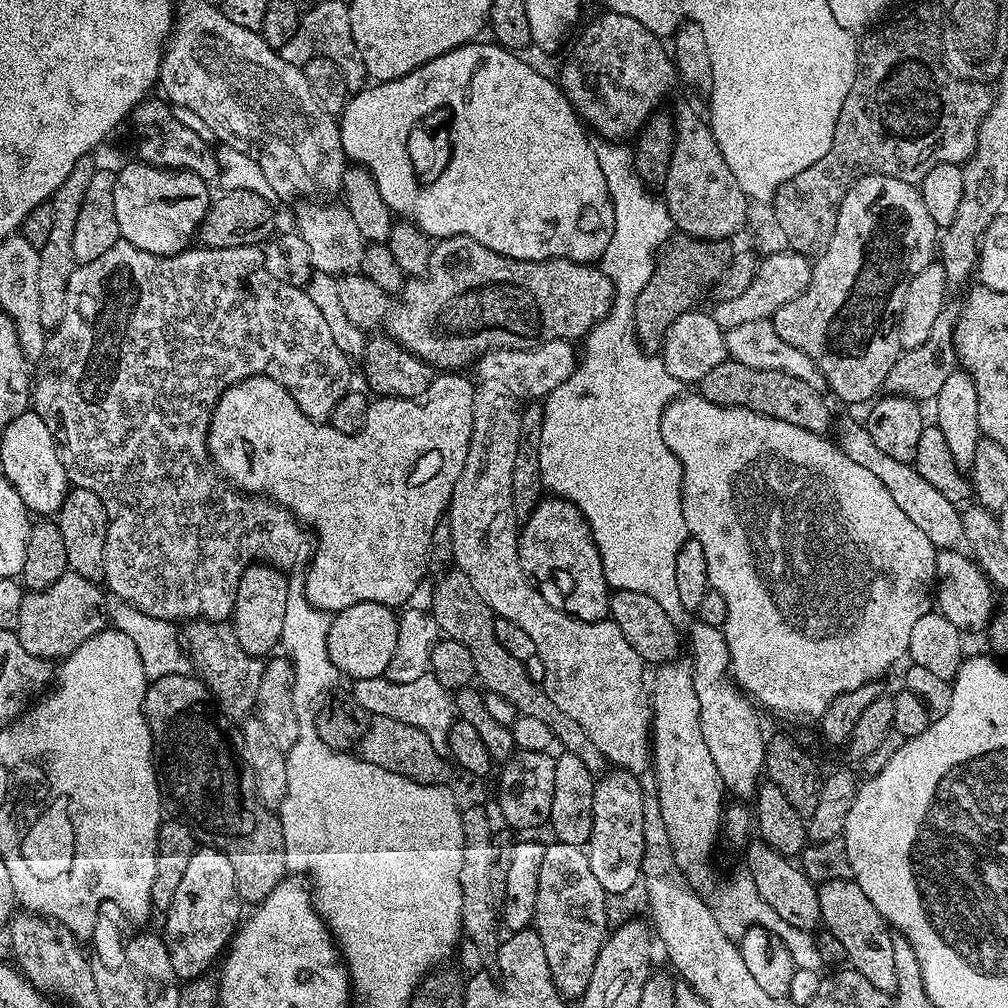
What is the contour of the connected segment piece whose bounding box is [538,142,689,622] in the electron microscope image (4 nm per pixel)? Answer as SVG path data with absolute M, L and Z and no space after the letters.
M600 142L596 144L598 166L602 166L602 175L606 178L606 186L610 190L610 198L614 206L614 238L610 238L610 246L606 246L606 250L600 256L598 267L604 271L606 278L610 278L610 282L616 288L616 296L612 299L612 308L608 312L607 318L598 321L589 330L587 336L583 337L582 355L579 357L574 374L570 374L570 378L566 378L566 382L562 382L562 386L558 386L543 401L544 422L542 424L541 446L538 448L538 466L540 467L541 485L545 489L548 487L552 491L549 493L553 497L569 500L572 504L576 504L578 510L586 518L594 542L600 551L602 568L606 574L609 589L625 588L626 590L634 590L638 594L647 594L649 598L654 598L654 602L658 602L658 606L662 606L662 610L666 610L666 614L670 614L672 620L680 622L683 621L682 618L685 619L686 613L682 602L678 602L678 582L674 582L674 558L678 558L678 550L682 550L685 540L689 539L686 518L682 518L682 478L684 471L678 462L678 458L674 458L674 454L666 446L666 442L662 442L662 414L668 403L681 395L682 385L679 380L674 378L674 374L670 374L670 370L666 370L664 361L659 355L647 356L640 349L640 344L636 341L638 330L634 326L634 302L638 298L642 286L646 286L650 282L650 274L656 268L658 253L669 240L673 239L674 225L668 213L667 203L659 195L656 197L648 193L651 192L649 185L645 184L636 172L634 152L631 147L627 148L628 146L624 142Z

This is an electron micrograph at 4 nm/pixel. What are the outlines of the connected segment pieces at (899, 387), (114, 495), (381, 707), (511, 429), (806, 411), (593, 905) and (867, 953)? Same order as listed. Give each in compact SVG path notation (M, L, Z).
M945 303L942 314L938 314L937 320L934 321L934 327L926 337L926 342L922 342L922 346L914 346L914 350L901 351L894 366L890 366L890 374L883 387L885 393L908 396L917 402L935 401L938 390L942 390L942 386L946 383L946 378L950 378L950 374L957 371L958 368L954 330L960 317L961 305L952 303Z
M120 239L117 244L110 246L110 250L106 250L106 254L94 258L94 262L77 264L68 283L66 314L62 314L62 322L51 329L44 341L44 354L38 361L40 373L37 371L34 376L30 404L44 419L46 426L50 426L52 435L56 438L69 485L82 490L94 490L94 494L98 494L98 498L102 498L106 506L108 533L103 583L107 591L111 595L113 592L117 601L129 604L142 614L152 615L156 619L171 622L191 622L198 619L224 622L232 615L238 582L251 564L270 564L285 574L303 569L314 551L309 533L289 508L256 494L238 494L237 489L216 471L216 465L208 454L208 427L220 395L231 384L237 384L251 376L263 375L286 386L286 390L292 393L294 402L298 402L300 409L312 420L327 421L338 400L349 391L352 384L352 368L348 364L351 364L350 358L342 354L342 350L338 350L334 337L330 335L330 325L326 318L322 318L318 306L310 302L307 291L304 288L286 286L286 282L278 282L278 278L274 278L274 274L266 270L263 247L254 244L237 248L189 246L177 256L155 256Z
M431 674L422 678L414 678L414 682L399 684L384 676L366 678L365 680L352 680L351 699L358 706L365 708L369 717L385 716L398 718L398 722L406 722L406 726L418 726L430 742L434 742L434 750L444 754L448 750L448 735L456 721L455 699L450 695L449 689L438 682L438 678Z
M480 386L476 388L476 397L474 398L474 422L472 423L472 433L470 434L470 442L468 443L466 466L462 466L462 474L454 486L452 500L448 504L448 511L446 513L446 518L450 522L450 530L454 534L455 567L459 569L459 571L465 572L470 578L470 582L474 582L474 590L478 590L478 594L482 594L486 606L490 606L490 610L496 613L499 619L514 622L514 626L522 626L522 630L526 630L526 634L530 634L530 642L534 642L534 646L536 647L536 656L538 660L544 663L544 677L542 677L542 683L546 690L546 694L550 694L550 699L552 699L565 714L570 714L570 718L574 718L574 722L578 722L578 726L582 726L582 730L586 730L586 734L590 734L590 742L594 742L594 746L598 746L598 750L602 750L605 761L607 761L609 765L617 768L624 768L627 772L644 774L644 771L646 771L647 768L649 771L650 768L650 729L652 726L652 706L650 703L650 692L646 687L646 676L644 680L646 661L638 654L638 650L634 650L634 646L630 646L630 642L626 642L626 637L622 634L622 630L618 628L611 618L599 620L598 622L586 622L585 620L574 618L562 610L554 610L554 606L550 606L550 602L546 602L546 598L542 598L542 594L536 588L536 585L528 579L528 575L522 570L522 562L518 554L518 546L520 545L518 539L518 517L515 512L514 494L511 488L514 473L514 460L518 453L521 411L521 401L517 400L516 397L512 396L506 390L493 388L491 386Z
M731 358L714 366L714 370L700 380L698 392L723 408L754 410L763 416L790 422L790 426L802 426L802 430L824 434L834 424L834 419L828 413L828 404L823 400L825 397L814 390L814 386L802 382L802 378L792 378L790 374L778 370L754 370L754 366L745 366Z
M559 842L549 843L542 856L542 867L538 870L538 902L534 927L542 938L542 950L546 950L546 962L550 965L550 978L560 991L565 1001L576 1002L582 994L586 994L586 986L590 986L590 974L594 974L594 962L598 962L598 954L604 941L610 935L608 926L608 904L610 897L604 891L602 882L590 870L588 853L578 846L566 846Z
M855 879L831 880L819 885L816 893L823 927L828 927L829 934L840 943L841 950L848 955L850 967L872 985L878 986L878 990L895 993L898 974L894 974L893 933L888 921L878 914L874 902L866 898L862 886L858 886Z

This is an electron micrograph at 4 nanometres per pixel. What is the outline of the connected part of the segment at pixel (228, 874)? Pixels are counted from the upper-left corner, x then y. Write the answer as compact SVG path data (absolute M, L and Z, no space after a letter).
M197 847L186 865L182 882L174 894L174 902L170 902L170 910L163 917L162 939L177 980L197 980L209 971L207 968L216 959L216 963L221 959L241 923L240 908L242 901L234 882L234 866L230 866L230 858L216 848Z

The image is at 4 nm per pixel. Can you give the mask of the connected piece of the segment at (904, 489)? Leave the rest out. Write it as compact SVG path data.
M859 419L844 420L839 424L840 421L834 428L834 433L836 432L834 440L842 454L846 454L846 458L851 458L853 462L858 462L858 466L866 466L866 470L870 470L870 474L874 474L874 478L878 478L878 482L882 482L886 490L890 490L890 498L894 498L902 514L906 514L906 518L910 518L910 522L914 522L914 526L918 526L918 530L922 530L926 538L934 542L948 540L947 551L972 556L970 538L966 538L966 530L962 530L961 509L952 504L950 498L938 494L938 490L934 490L934 486L930 486L930 482L926 482L922 474L918 474L915 466L898 462L890 458L890 454L878 450L878 446L874 446L874 438L870 438L870 434Z

